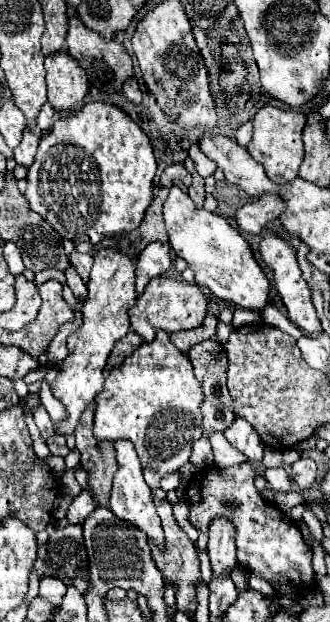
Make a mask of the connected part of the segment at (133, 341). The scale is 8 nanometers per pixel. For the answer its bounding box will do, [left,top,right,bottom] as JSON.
[106,331,142,375]

